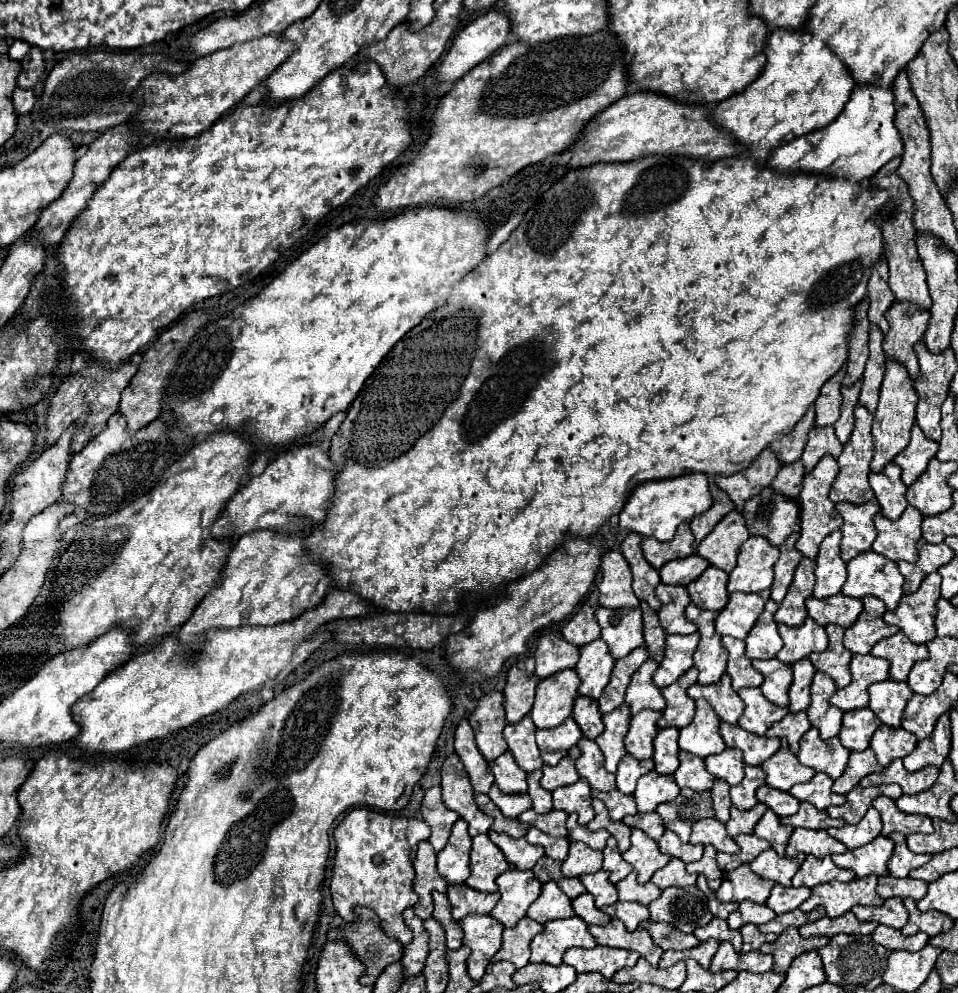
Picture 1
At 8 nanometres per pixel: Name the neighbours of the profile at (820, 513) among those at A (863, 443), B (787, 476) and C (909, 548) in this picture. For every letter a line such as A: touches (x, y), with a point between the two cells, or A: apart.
A: touches (833, 482)
B: touches (802, 486)
C: apart

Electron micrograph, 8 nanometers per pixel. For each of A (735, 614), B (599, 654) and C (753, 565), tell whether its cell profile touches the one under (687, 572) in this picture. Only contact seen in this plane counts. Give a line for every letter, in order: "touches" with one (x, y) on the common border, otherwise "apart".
A: apart
B: apart
C: apart

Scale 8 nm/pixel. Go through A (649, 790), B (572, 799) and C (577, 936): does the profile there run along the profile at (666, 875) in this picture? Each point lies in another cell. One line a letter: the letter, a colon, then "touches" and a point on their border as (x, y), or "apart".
A: apart
B: apart
C: apart

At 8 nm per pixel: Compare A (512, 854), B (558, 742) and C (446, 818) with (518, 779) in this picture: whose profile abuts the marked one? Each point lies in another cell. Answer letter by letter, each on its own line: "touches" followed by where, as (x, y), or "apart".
A: apart
B: apart
C: apart

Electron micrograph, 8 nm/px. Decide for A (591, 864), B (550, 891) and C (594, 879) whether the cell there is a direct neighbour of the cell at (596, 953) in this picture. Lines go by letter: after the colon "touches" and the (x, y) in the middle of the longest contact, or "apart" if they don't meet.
A: apart
B: apart
C: apart

